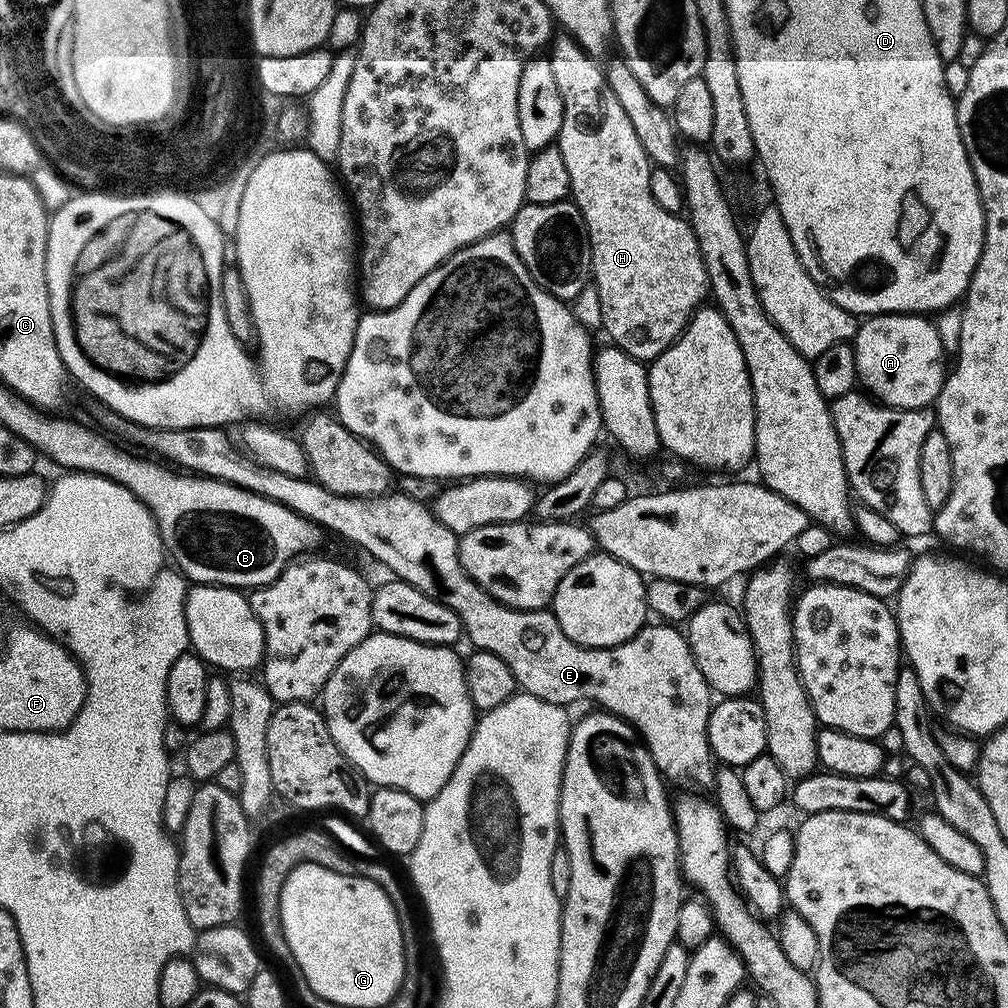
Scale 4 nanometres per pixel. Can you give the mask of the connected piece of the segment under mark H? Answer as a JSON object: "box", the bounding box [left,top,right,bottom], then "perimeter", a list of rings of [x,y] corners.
{"box":[546,39,709,362],"perimeter":[[[563,39],[551,41],[546,58],[550,62],[550,70],[554,70],[554,82],[558,82],[558,94],[562,94],[564,103],[558,147],[562,162],[566,162],[566,174],[570,174],[570,199],[578,206],[588,231],[592,255],[590,280],[596,285],[598,299],[602,302],[602,332],[626,354],[641,362],[651,362],[676,341],[696,309],[709,299],[706,266],[687,219],[683,215],[662,210],[662,206],[654,202],[654,194],[650,194],[654,165],[648,159],[642,143],[638,142],[621,103],[610,90],[605,69],[601,65],[599,68],[596,65],[599,63],[575,40]]]}

